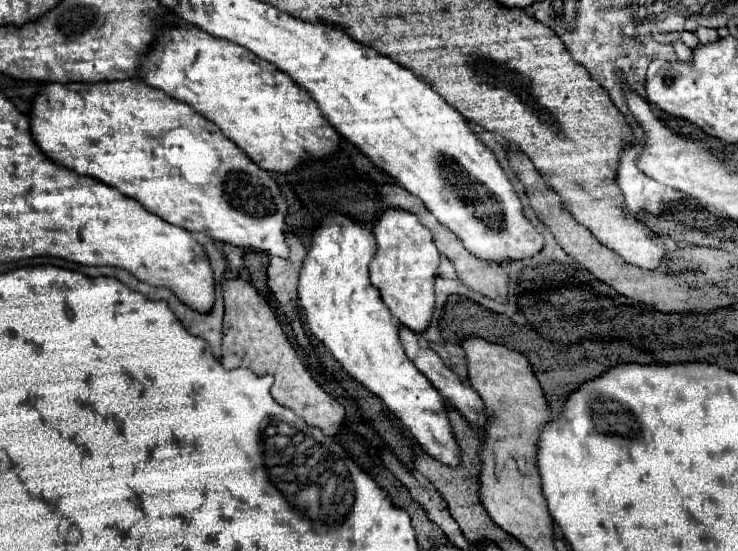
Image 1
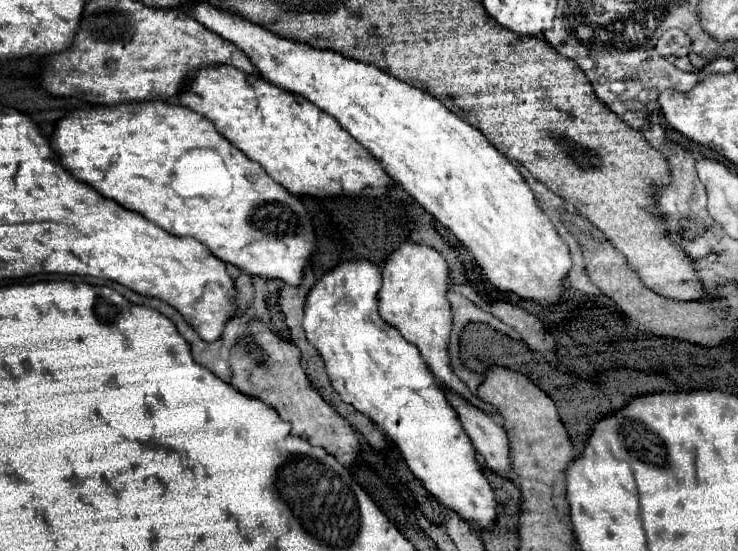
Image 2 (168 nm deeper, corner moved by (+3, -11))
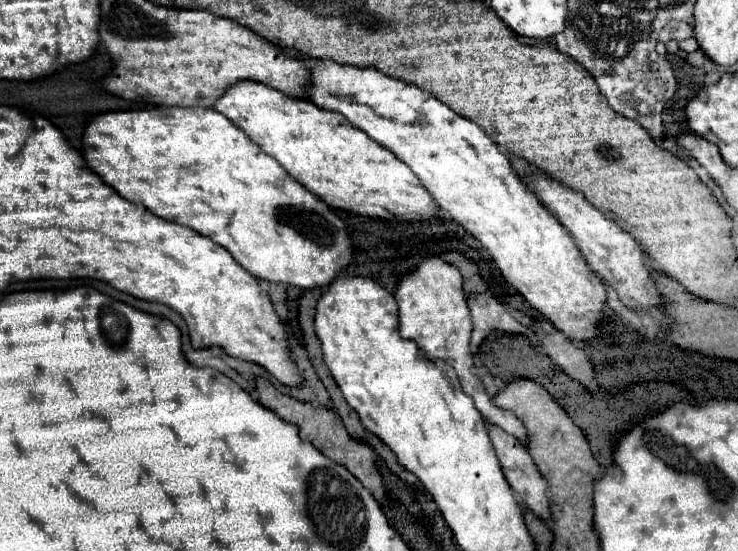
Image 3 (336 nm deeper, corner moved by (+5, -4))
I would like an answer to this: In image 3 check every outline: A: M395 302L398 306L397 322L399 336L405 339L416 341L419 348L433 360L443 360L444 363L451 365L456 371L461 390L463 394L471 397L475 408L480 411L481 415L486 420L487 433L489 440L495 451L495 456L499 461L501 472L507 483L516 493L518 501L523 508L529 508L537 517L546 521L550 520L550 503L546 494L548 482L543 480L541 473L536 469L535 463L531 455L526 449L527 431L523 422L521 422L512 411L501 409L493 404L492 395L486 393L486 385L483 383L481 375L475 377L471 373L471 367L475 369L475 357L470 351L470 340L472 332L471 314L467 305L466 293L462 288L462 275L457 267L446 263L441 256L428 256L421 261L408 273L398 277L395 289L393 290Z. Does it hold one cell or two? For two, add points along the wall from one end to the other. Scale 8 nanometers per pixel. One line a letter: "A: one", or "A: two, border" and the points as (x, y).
A: two, border (486, 422), (497, 424), (525, 444)

